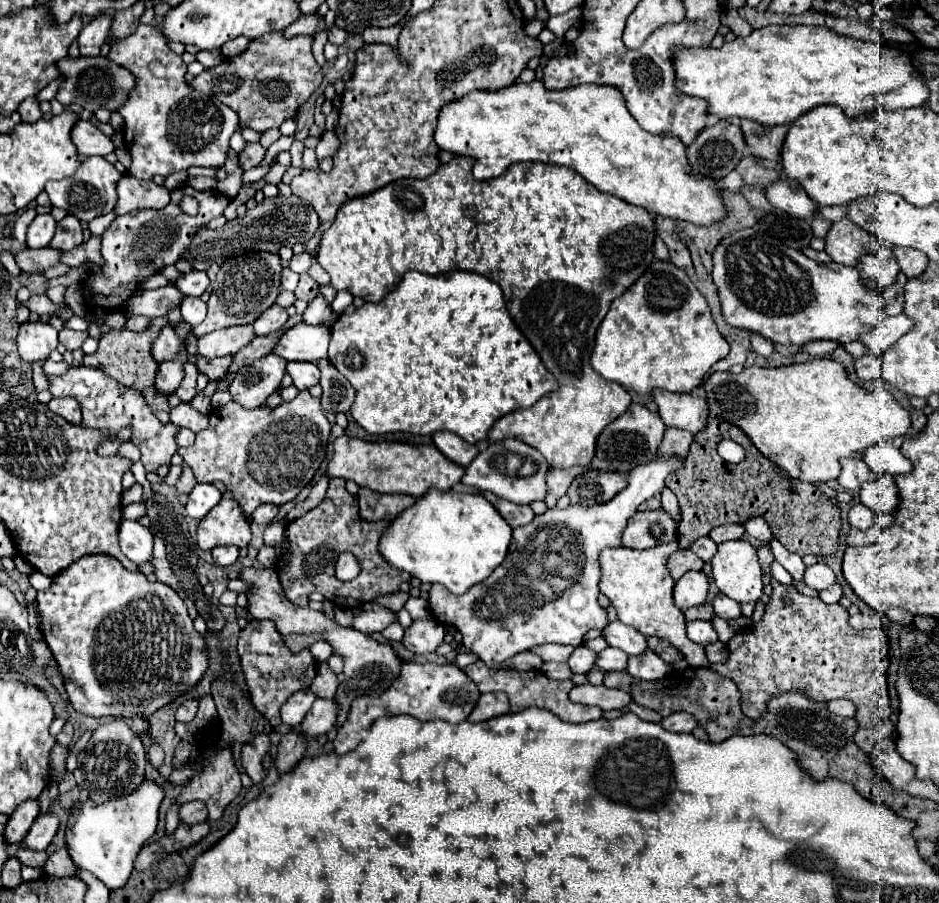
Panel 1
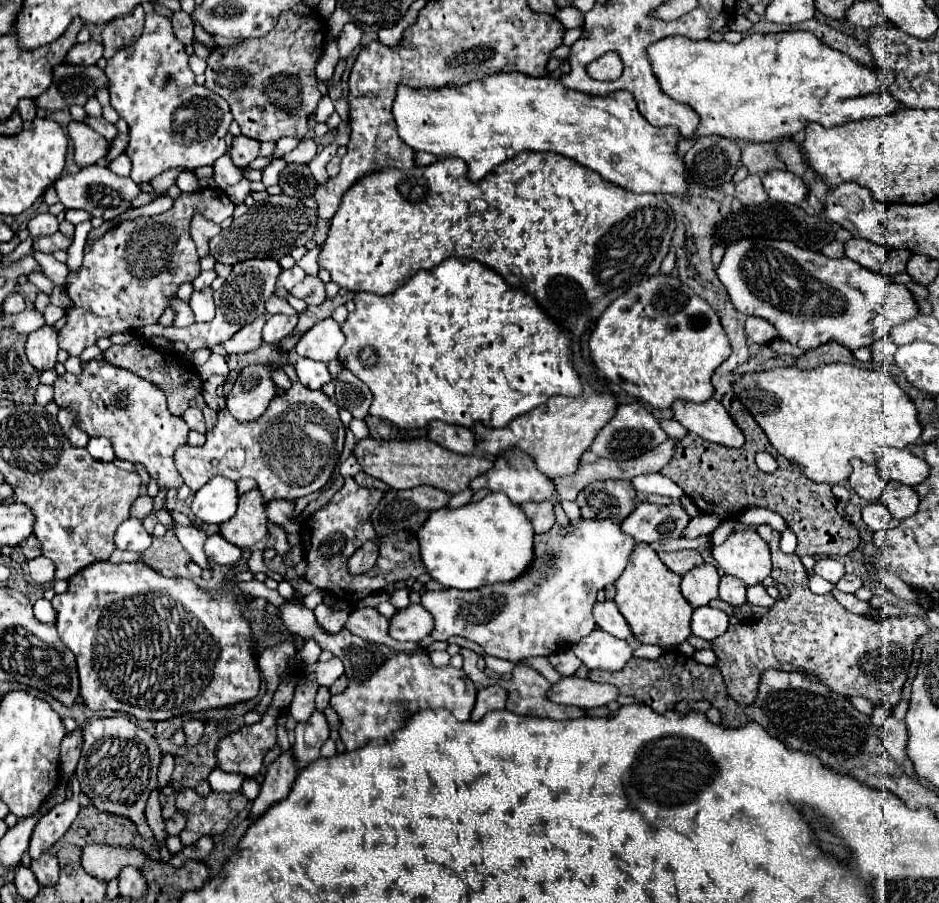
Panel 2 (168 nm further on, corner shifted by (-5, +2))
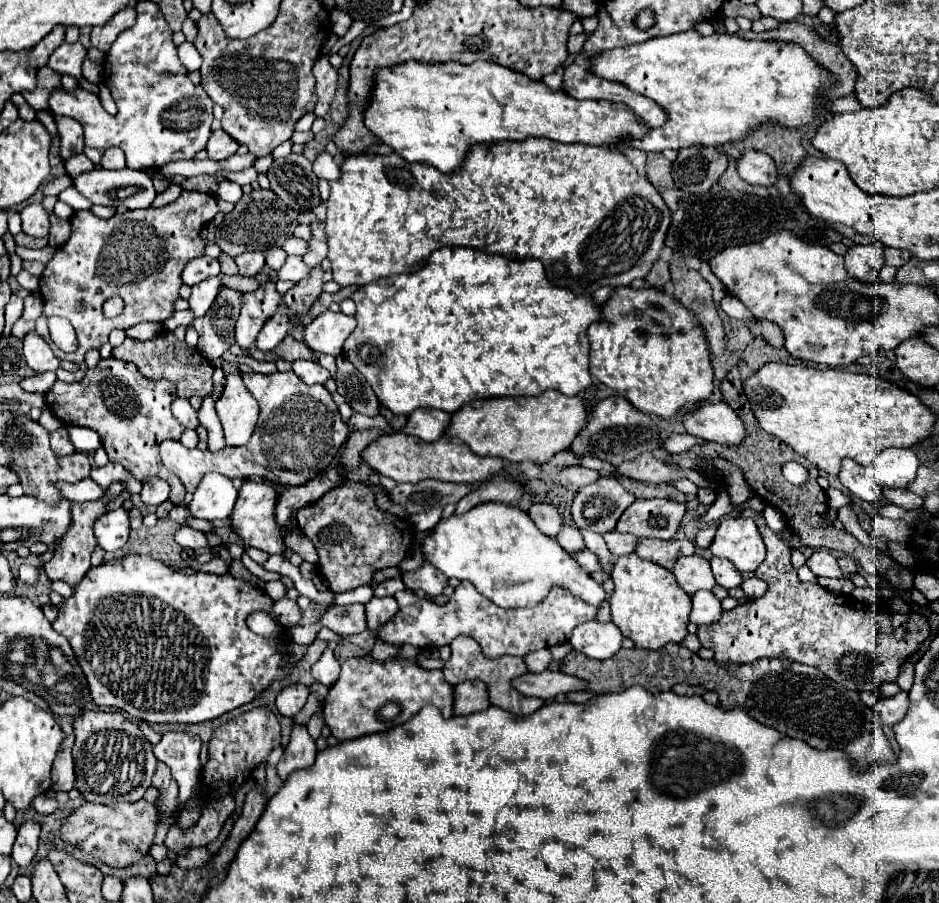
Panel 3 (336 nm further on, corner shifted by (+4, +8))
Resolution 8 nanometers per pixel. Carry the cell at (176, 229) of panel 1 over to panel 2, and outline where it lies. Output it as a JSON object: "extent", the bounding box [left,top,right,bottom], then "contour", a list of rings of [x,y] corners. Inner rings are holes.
{"extent":[59,189,235,355],"contour":[[[213,189],[181,193],[169,211],[123,221],[85,247],[85,259],[79,273],[69,273],[65,283],[73,309],[65,313],[67,323],[59,331],[61,349],[69,355],[79,355],[99,337],[141,329],[157,321],[177,287],[195,279],[195,273],[199,273],[199,255],[189,235],[195,207],[199,207],[205,219],[221,223],[233,215],[235,205],[225,193]]]}

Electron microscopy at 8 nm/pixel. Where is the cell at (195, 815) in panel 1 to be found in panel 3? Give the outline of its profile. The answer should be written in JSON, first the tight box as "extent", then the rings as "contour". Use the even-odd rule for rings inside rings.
{"extent":[60,799,158,869],"contour":[[[144,799],[134,803],[116,801],[110,805],[84,801],[62,821],[60,837],[64,843],[78,847],[80,851],[96,857],[98,861],[110,867],[124,869],[138,863],[148,853],[156,833],[156,823],[158,823],[156,807]]]}

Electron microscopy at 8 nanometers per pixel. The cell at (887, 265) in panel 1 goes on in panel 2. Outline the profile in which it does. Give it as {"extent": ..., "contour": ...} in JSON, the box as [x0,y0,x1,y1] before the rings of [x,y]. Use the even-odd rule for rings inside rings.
{"extent":[881,249,909,277],"contour":[[[891,249],[889,251],[889,259],[881,267],[881,273],[889,275],[889,277],[893,277],[895,273],[903,273],[907,257],[909,257],[907,251],[903,251],[903,249]]]}

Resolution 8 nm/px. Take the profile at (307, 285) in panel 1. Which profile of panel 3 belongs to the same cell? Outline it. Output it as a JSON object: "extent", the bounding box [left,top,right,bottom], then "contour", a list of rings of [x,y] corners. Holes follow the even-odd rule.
{"extent":[284,265,324,317],"contour":[[[320,265],[314,267],[306,279],[302,279],[294,289],[290,289],[284,295],[284,305],[292,315],[304,317],[310,311],[312,303],[322,293],[322,273],[324,271],[322,271]]]}

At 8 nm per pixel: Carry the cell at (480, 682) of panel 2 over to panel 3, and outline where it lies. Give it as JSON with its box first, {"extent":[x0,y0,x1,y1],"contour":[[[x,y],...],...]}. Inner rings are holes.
{"extent":[444,637,544,715],"contour":[[[456,637],[452,643],[452,657],[450,661],[444,665],[444,677],[450,685],[458,685],[462,681],[474,681],[474,679],[480,679],[486,683],[488,687],[488,697],[490,697],[490,703],[506,709],[506,711],[512,711],[516,715],[532,715],[534,711],[538,711],[544,701],[538,699],[538,697],[526,697],[522,693],[518,693],[510,681],[522,673],[526,673],[526,665],[522,665],[522,657],[510,657],[510,655],[502,655],[502,657],[496,657],[496,659],[488,659],[482,655],[480,651],[480,645],[472,639],[472,637]]]}

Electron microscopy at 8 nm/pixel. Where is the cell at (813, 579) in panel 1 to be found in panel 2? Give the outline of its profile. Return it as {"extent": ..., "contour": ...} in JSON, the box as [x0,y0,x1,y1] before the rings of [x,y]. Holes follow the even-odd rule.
{"extent":[813,557,845,585],"contour":[[[821,557],[821,559],[815,563],[813,571],[815,571],[819,577],[827,579],[829,583],[833,583],[833,585],[845,575],[843,563],[839,563],[837,559],[831,559],[831,557]]]}

